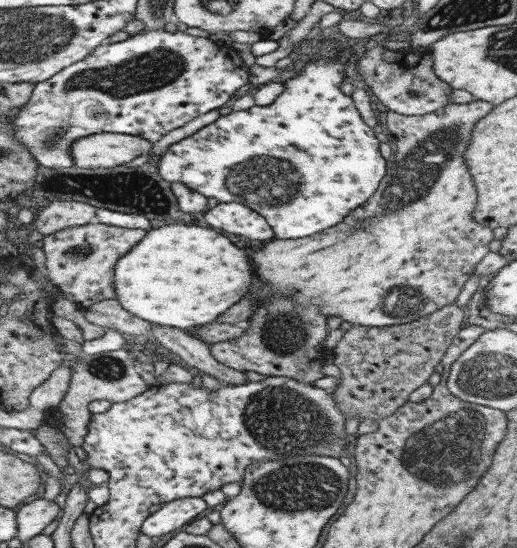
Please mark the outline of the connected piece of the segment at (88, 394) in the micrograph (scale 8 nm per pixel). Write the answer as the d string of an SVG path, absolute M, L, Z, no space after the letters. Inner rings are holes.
M122 349L96 355L82 354L71 367L72 381L69 392L58 406L63 417L60 430L72 445L83 446L88 426L93 416L89 410L90 404L96 400L108 400L120 403L134 399L150 389L147 379L142 379L138 373L138 362L130 356L130 351Z

